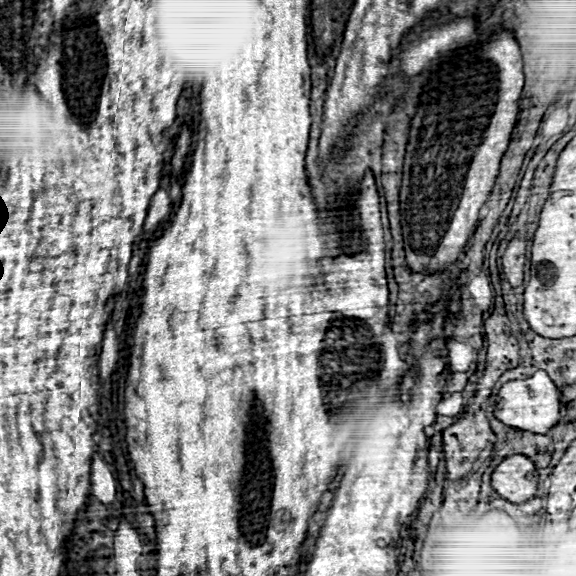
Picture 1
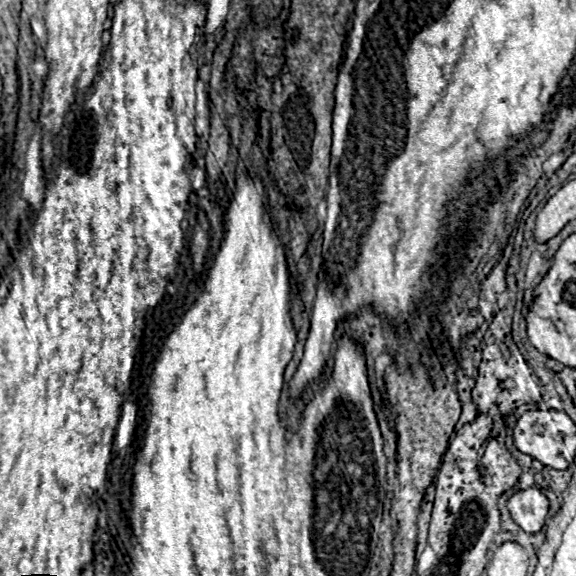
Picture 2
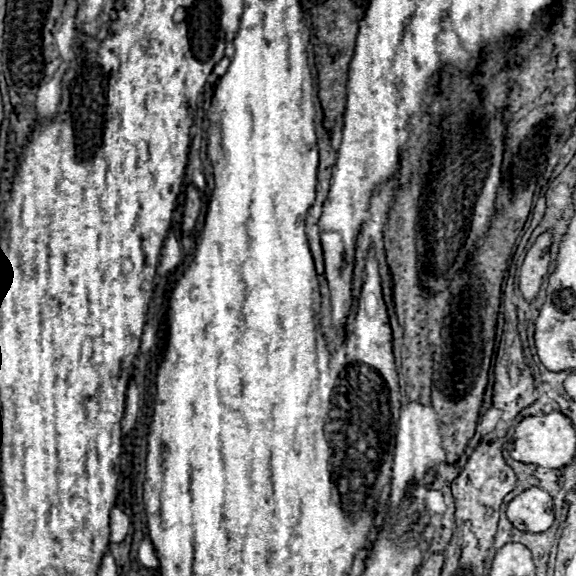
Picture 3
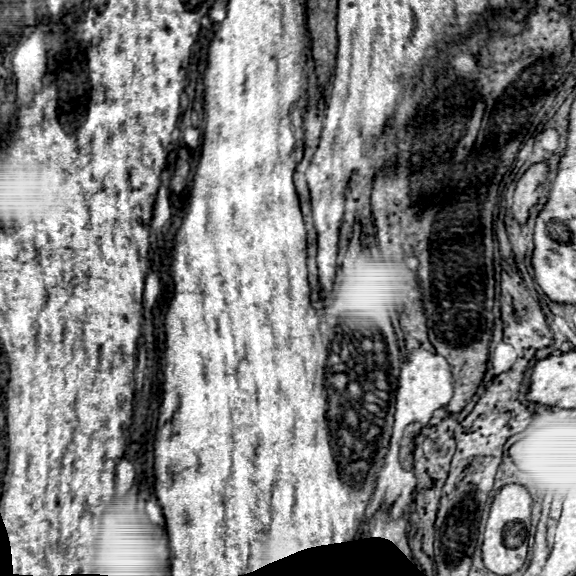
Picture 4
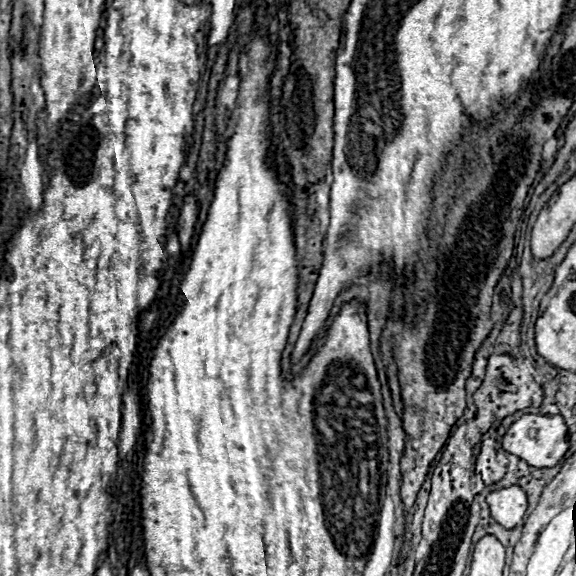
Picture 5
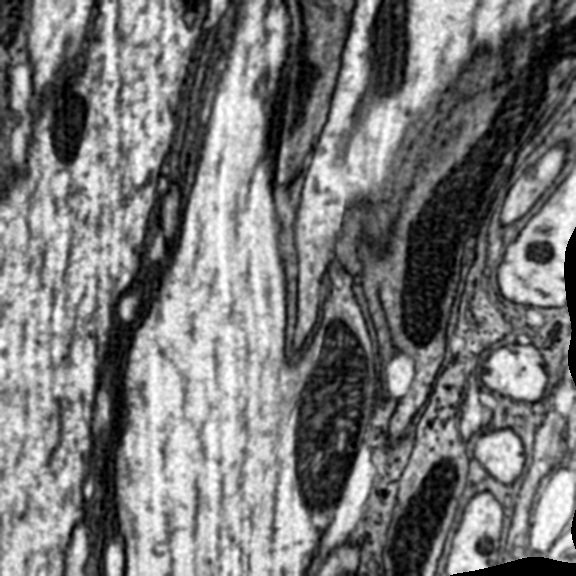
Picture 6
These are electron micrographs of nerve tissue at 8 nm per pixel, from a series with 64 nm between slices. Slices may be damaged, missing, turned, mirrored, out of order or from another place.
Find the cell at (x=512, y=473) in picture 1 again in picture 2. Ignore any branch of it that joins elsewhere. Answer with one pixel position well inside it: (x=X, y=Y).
(x=529, y=509)

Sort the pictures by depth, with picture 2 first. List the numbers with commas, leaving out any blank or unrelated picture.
2, 5, 6, 4, 3, 1

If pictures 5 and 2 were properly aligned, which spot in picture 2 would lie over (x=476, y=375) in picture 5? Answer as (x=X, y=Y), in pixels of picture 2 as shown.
(x=469, y=374)

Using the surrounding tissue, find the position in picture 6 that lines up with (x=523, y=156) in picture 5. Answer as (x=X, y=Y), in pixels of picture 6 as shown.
(x=524, y=112)

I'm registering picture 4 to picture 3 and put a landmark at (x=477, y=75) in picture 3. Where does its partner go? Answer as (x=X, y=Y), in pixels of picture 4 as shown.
(x=464, y=22)

